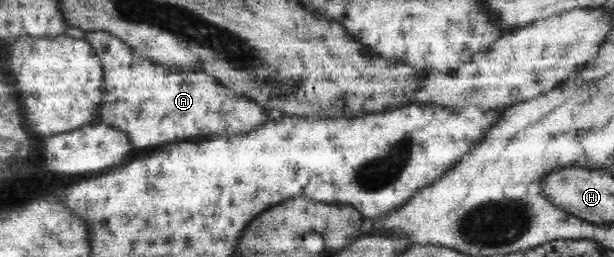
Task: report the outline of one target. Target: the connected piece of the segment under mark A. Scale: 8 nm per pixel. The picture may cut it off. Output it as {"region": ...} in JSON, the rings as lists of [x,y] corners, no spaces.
{"region":[[[91,30],[84,37],[91,43],[103,65],[103,110],[99,116],[105,124],[129,134],[135,148],[181,142],[213,134],[245,134],[257,130],[273,119],[263,105],[231,92],[205,72],[169,72],[150,57],[135,52],[118,36],[105,30]]]}

